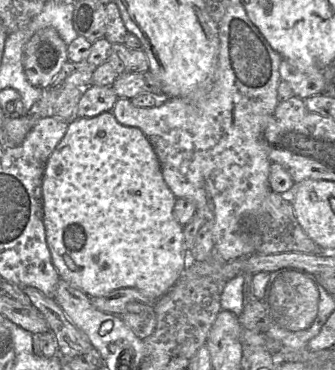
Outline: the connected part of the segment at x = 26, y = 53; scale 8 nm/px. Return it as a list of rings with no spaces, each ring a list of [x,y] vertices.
[[[51,27],[35,32],[23,50],[24,73],[35,87],[48,88],[67,61],[67,45]]]

